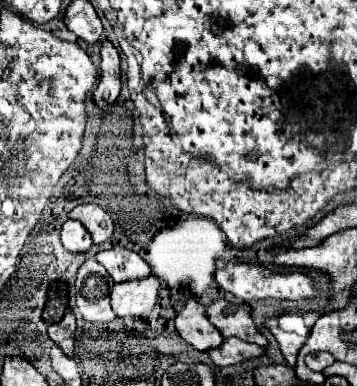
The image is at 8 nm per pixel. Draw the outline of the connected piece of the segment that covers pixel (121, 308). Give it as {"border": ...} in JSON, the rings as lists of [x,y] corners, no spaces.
{"border":[[[155,275],[115,283],[111,289],[111,307],[117,317],[143,317],[159,299],[159,279]]]}

